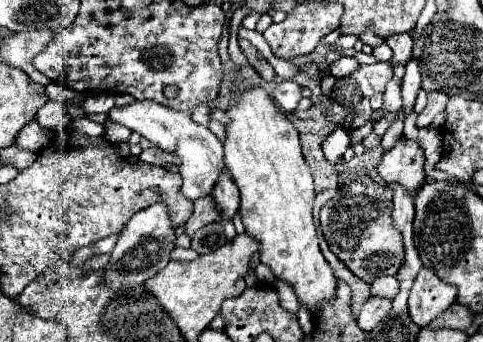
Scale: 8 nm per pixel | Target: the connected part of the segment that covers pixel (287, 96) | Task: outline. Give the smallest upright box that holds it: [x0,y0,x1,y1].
[275,81,301,111]

